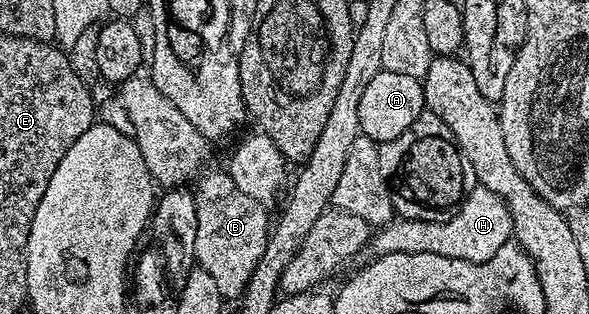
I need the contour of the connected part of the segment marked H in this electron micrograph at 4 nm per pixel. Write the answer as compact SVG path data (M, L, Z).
M482 186L464 195L463 203L445 222L421 222L396 218L390 224L382 225L369 240L372 257L385 254L441 254L441 258L457 258L473 266L486 266L512 239L511 215L503 197Z

